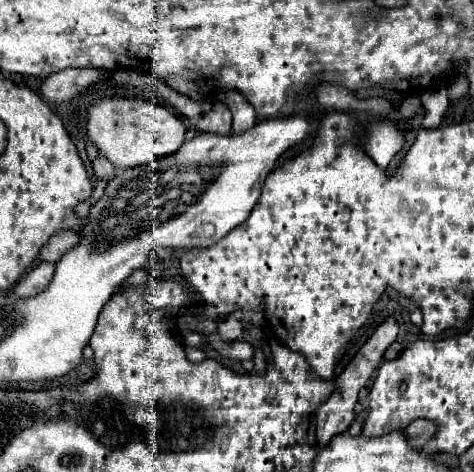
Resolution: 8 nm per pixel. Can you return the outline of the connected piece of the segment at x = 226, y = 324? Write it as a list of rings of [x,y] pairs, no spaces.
[[[234,316],[218,320],[218,334],[224,340],[236,340],[240,336],[240,330],[242,330],[242,324]]]

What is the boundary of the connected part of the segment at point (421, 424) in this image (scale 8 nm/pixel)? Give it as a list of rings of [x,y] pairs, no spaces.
[[[416,420],[416,422],[412,422],[404,432],[408,434],[408,440],[412,442],[414,448],[424,448],[426,442],[436,434],[436,422]]]

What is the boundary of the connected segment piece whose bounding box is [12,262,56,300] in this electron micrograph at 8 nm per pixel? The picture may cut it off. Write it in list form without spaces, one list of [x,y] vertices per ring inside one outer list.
[[[42,262],[36,268],[32,268],[16,286],[14,286],[14,296],[20,296],[20,300],[24,300],[24,296],[36,296],[36,292],[44,292],[44,288],[52,282],[54,276],[54,264]]]

